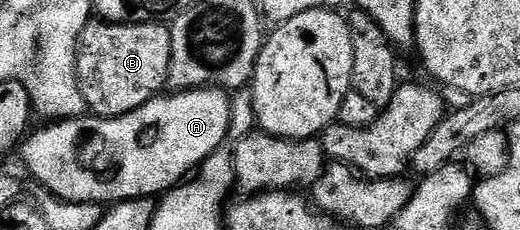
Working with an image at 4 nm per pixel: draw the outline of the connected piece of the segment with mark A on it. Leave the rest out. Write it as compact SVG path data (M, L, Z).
M198 88L196 90L183 90L180 92L169 92L164 96L152 98L147 104L135 108L135 112L127 112L118 118L98 118L96 116L82 116L77 118L66 118L54 121L46 130L34 129L26 137L19 147L19 155L25 161L25 166L49 189L48 193L62 202L96 202L98 204L116 204L119 202L131 202L134 198L153 198L164 196L175 186L182 185L204 164L206 160L214 157L217 150L229 138L229 125L231 124L232 104L230 95L220 88Z

